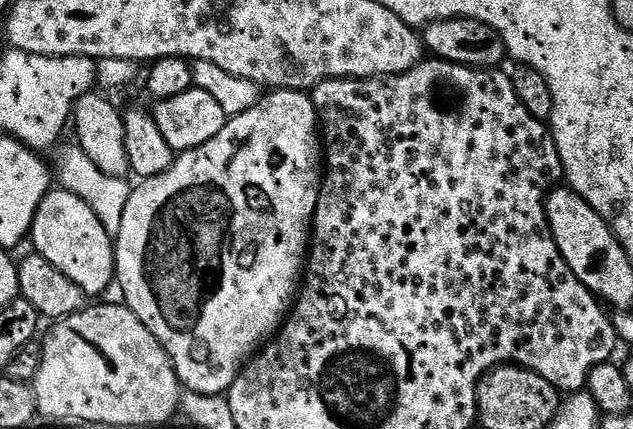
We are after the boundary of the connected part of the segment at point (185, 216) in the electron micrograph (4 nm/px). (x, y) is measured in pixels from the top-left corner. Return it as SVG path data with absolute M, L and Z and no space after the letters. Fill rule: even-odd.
M273 89L264 97L258 99L256 105L251 109L247 109L243 113L226 118L223 129L219 129L219 133L215 133L215 137L211 137L211 141L207 141L203 145L199 145L190 151L180 152L180 154L174 158L173 164L169 166L167 170L150 179L141 179L140 182L138 182L138 187L134 186L132 190L130 190L127 209L123 209L123 225L119 227L119 233L115 237L115 254L117 256L115 279L119 285L122 286L124 306L129 307L131 313L135 313L135 317L139 317L139 321L143 321L143 325L147 325L147 329L151 329L153 336L161 342L163 349L171 357L173 368L175 369L175 373L179 377L179 381L184 390L194 391L195 393L205 395L224 396L226 392L228 392L229 386L236 381L237 375L244 369L246 363L257 354L262 344L281 330L291 308L294 306L295 296L299 291L299 280L302 278L303 272L306 270L307 260L311 254L313 218L317 215L317 198L321 192L322 178L323 147L319 142L319 120L317 118L317 110L313 104L312 94L303 91L279 91Z

